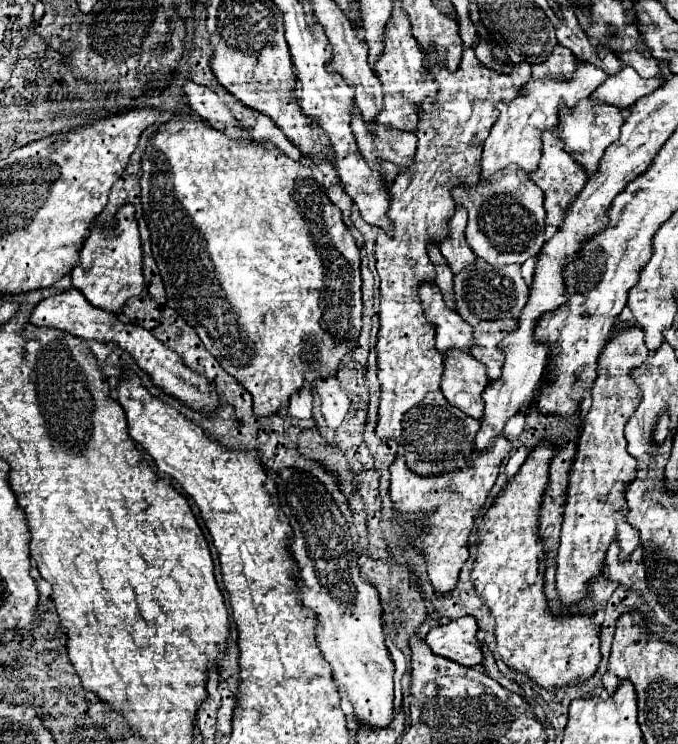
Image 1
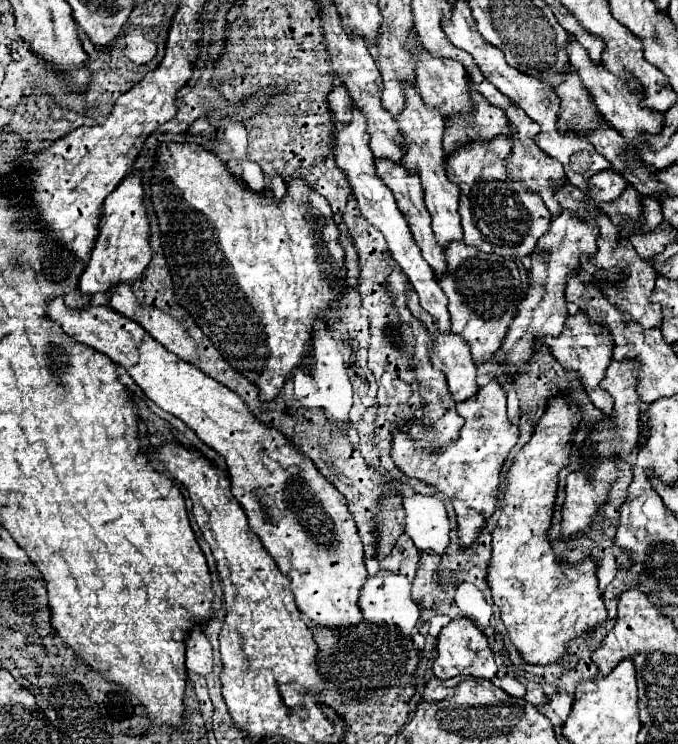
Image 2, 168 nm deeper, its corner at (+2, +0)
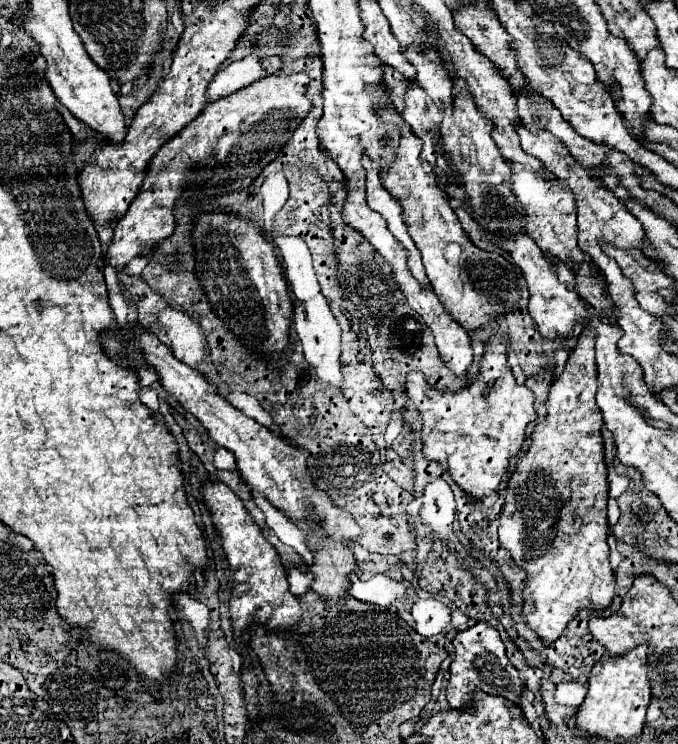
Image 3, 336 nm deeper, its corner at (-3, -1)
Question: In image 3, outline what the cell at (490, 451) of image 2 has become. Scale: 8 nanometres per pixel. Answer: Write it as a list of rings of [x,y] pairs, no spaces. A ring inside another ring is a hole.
[[[490,335],[478,375],[456,393],[444,393],[428,385],[424,373],[412,371],[406,377],[406,393],[422,413],[424,455],[432,461],[446,463],[452,479],[472,497],[484,499],[496,493],[508,463],[524,443],[524,429],[538,415],[534,409],[534,393],[520,385],[506,365],[506,337]]]

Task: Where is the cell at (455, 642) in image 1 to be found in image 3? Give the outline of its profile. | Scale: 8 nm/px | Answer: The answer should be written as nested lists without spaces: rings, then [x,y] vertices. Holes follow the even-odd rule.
[[[476,623],[474,627],[460,631],[454,637],[454,651],[456,657],[450,665],[450,679],[446,689],[446,699],[452,709],[462,709],[462,707],[468,709],[474,691],[500,695],[512,701],[514,705],[520,705],[520,695],[526,689],[526,685],[524,679],[520,679],[520,673],[506,657],[506,647],[500,639],[500,633],[494,627],[490,627],[488,623]]]

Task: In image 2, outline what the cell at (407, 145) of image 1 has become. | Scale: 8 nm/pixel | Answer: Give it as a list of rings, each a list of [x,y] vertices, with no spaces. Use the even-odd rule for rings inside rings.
[[[375,160],[375,172],[377,176],[393,190],[393,196],[397,200],[397,206],[399,210],[405,214],[407,222],[409,222],[409,228],[411,228],[411,234],[413,234],[413,240],[417,242],[417,246],[421,248],[421,254],[423,258],[427,260],[427,264],[433,268],[435,272],[435,278],[439,280],[447,268],[445,264],[445,254],[443,254],[443,248],[437,244],[435,236],[433,236],[433,230],[431,230],[431,216],[423,204],[423,188],[419,184],[419,174],[417,172],[409,172],[403,164],[395,164],[393,160]]]

